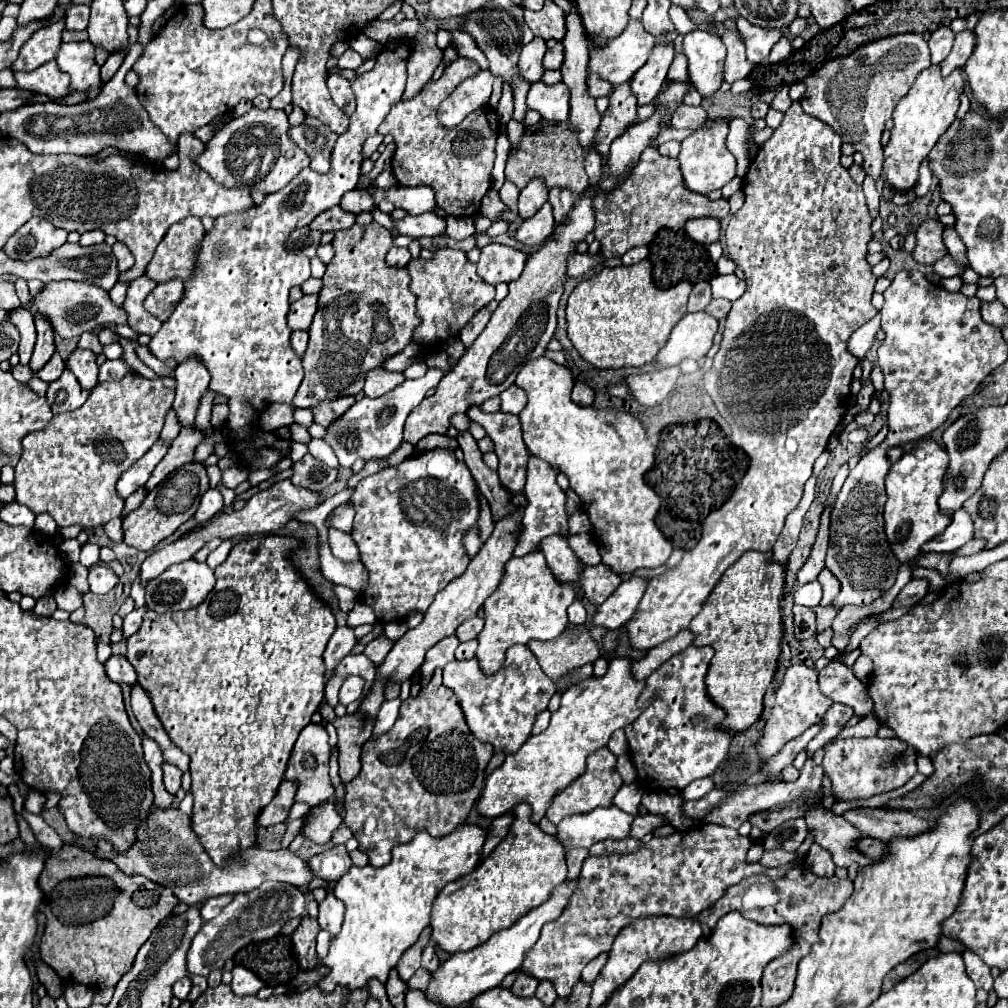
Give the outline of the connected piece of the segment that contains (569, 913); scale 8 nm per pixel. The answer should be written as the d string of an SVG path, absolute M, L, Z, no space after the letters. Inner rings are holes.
M704 824L690 832L674 832L668 838L654 836L632 854L588 856L582 866L580 884L570 898L572 904L564 908L557 920L544 924L540 938L534 948L528 950L520 972L538 980L550 980L558 996L568 1000L586 962L610 952L622 926L648 916L696 918L702 910L722 898L728 886L738 884L742 878L760 872L778 878L800 864L794 862L782 868L748 864L746 852L750 846L750 838L740 836L738 830Z

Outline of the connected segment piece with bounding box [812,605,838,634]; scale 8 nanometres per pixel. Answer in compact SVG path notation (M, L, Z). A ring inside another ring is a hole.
M832 605L826 607L817 606L812 608L812 610L816 614L816 634L819 634L820 632L823 632L829 628L831 626L832 619L838 612L838 610L836 610L836 608L834 608Z

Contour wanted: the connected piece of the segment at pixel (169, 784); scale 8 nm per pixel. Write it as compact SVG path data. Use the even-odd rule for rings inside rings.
M164 764L164 786L170 794L176 794L178 788L180 788L180 768L178 766L172 766L172 764Z

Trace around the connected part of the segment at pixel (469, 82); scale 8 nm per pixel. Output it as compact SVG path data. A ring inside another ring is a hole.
M480 70L476 76L466 78L454 92L443 100L437 110L437 118L447 128L460 124L470 112L488 104L492 94L494 76L488 70Z

